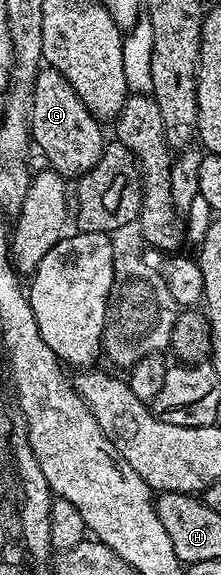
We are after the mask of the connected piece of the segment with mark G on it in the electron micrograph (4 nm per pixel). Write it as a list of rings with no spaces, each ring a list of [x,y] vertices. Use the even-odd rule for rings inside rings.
[[[45,66],[36,75],[33,85],[33,109],[31,111],[31,142],[42,151],[51,170],[63,175],[65,180],[72,181],[84,175],[98,161],[104,152],[106,136],[101,120],[96,119],[82,105],[78,93],[74,93],[74,85],[66,81],[57,70]]]

